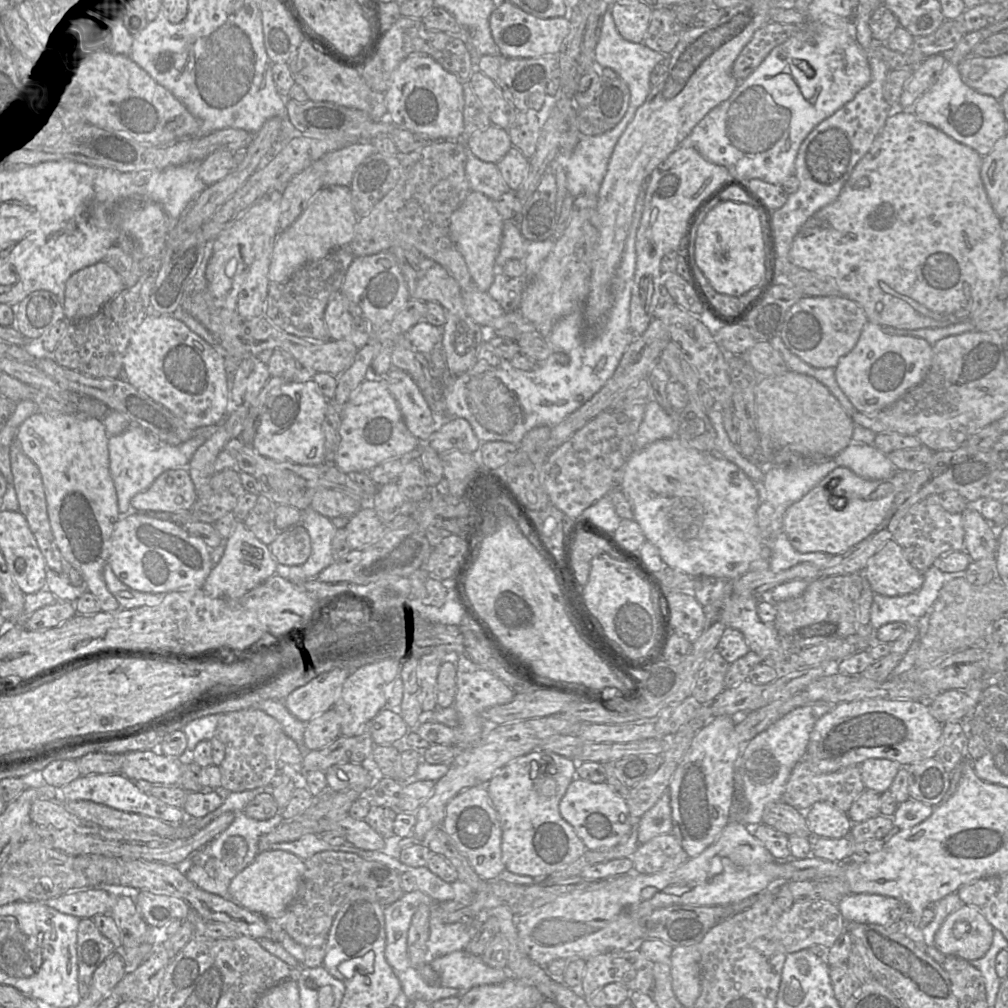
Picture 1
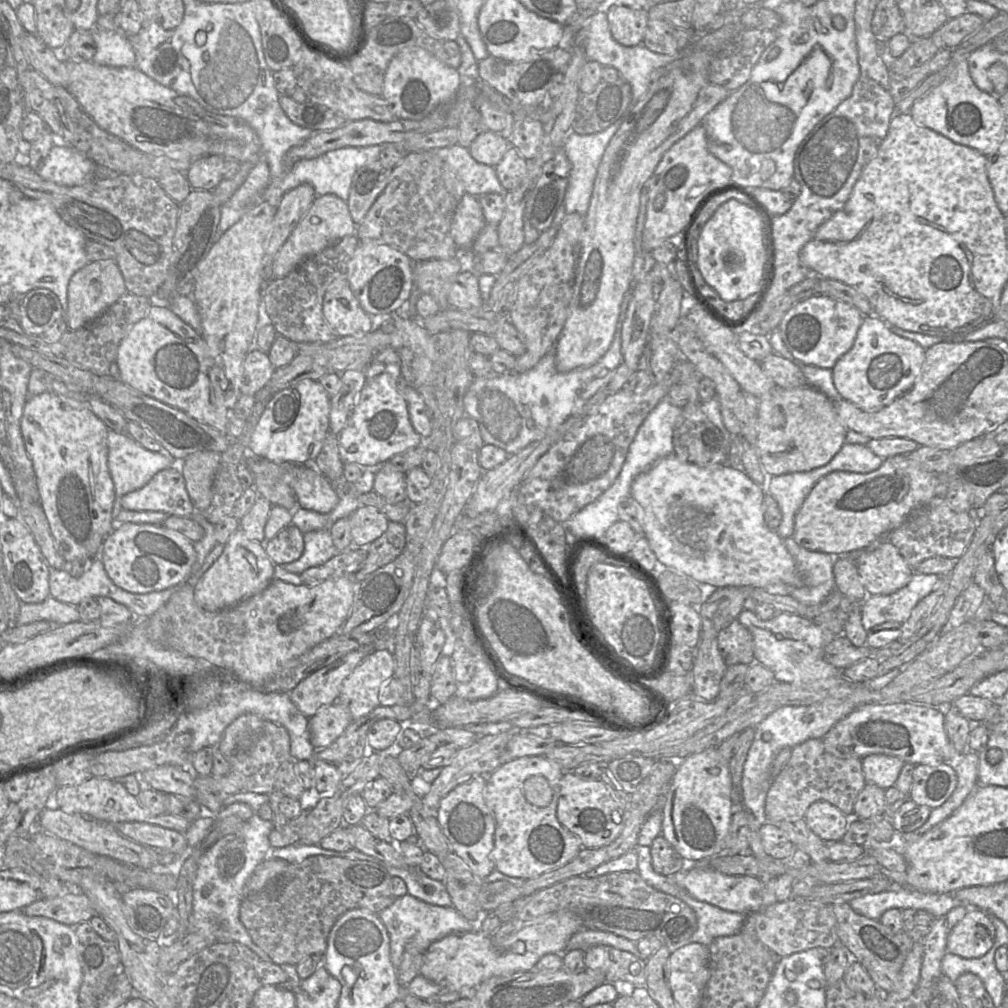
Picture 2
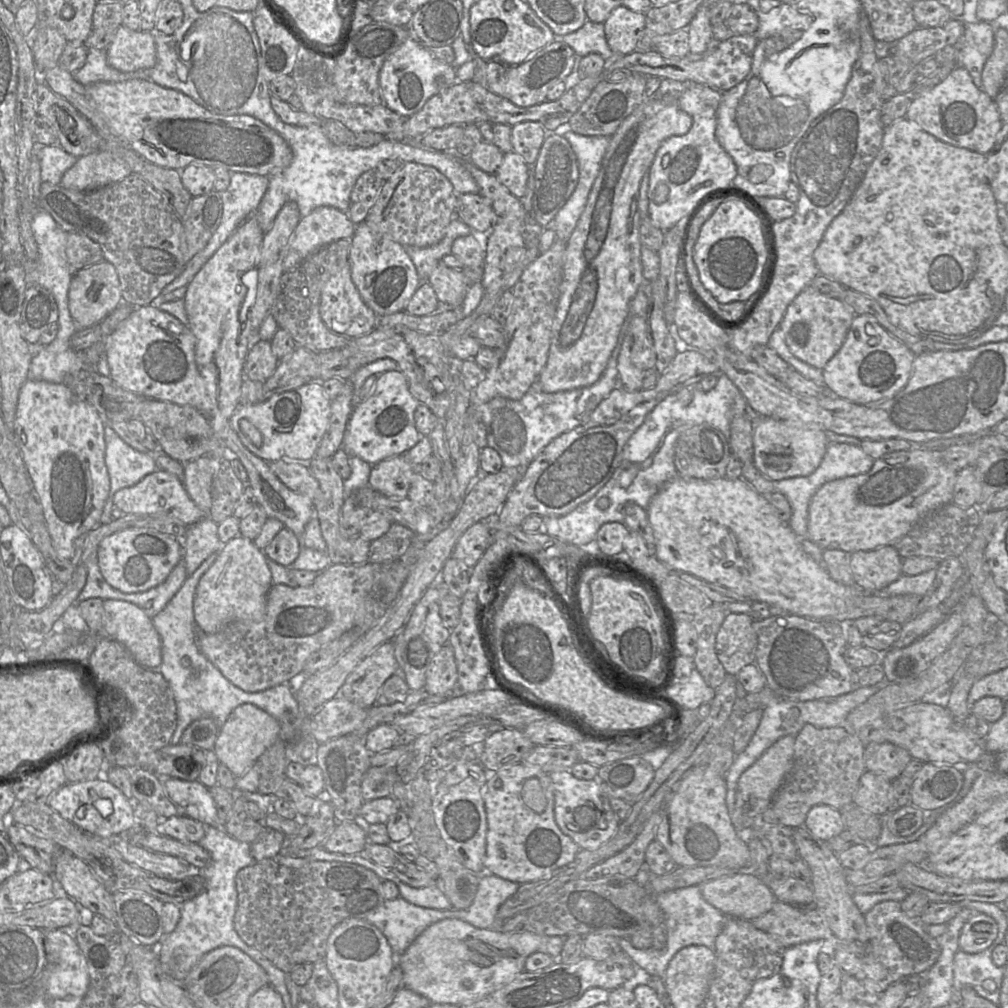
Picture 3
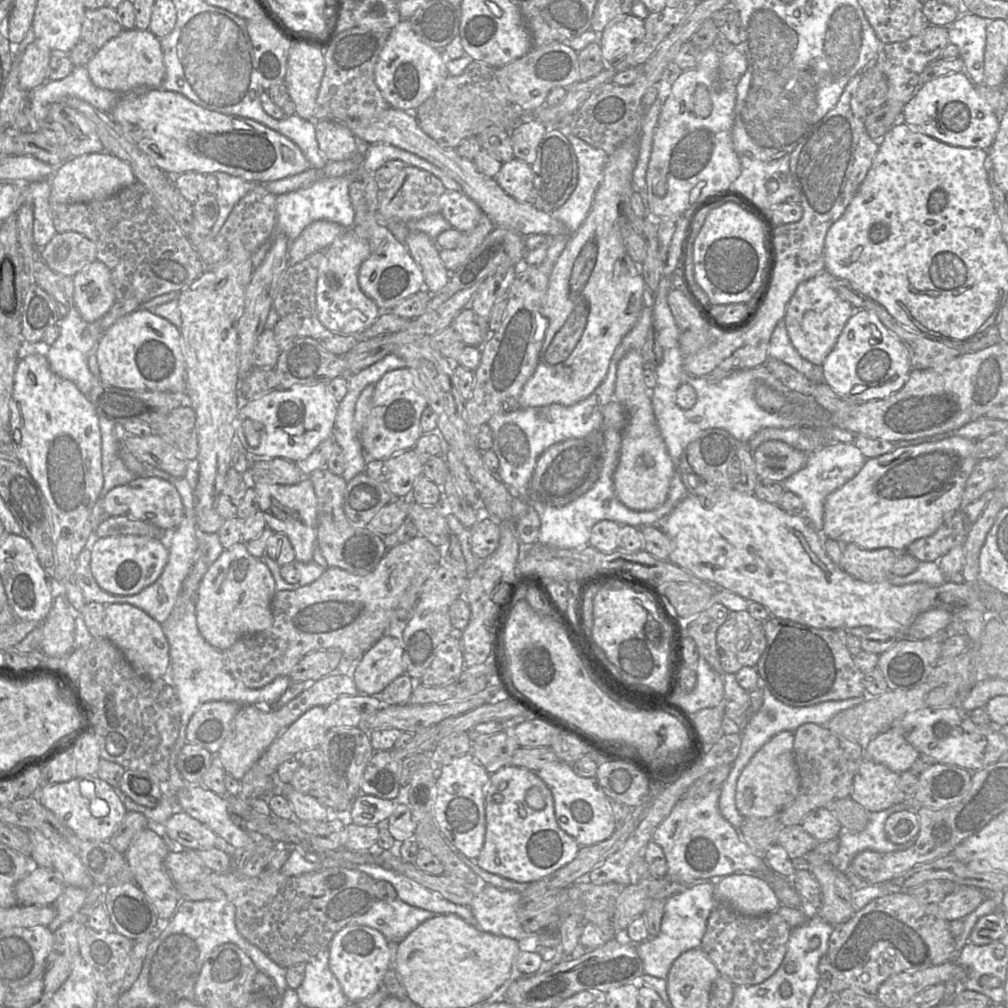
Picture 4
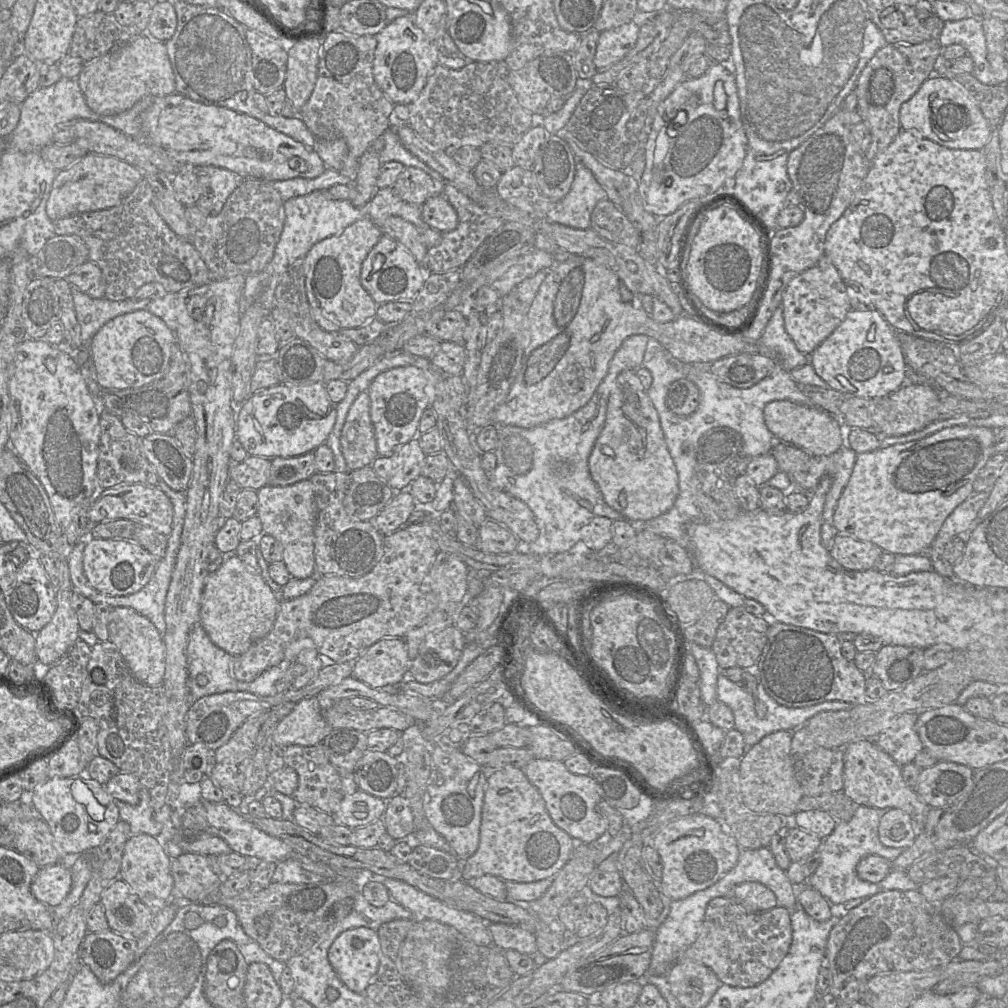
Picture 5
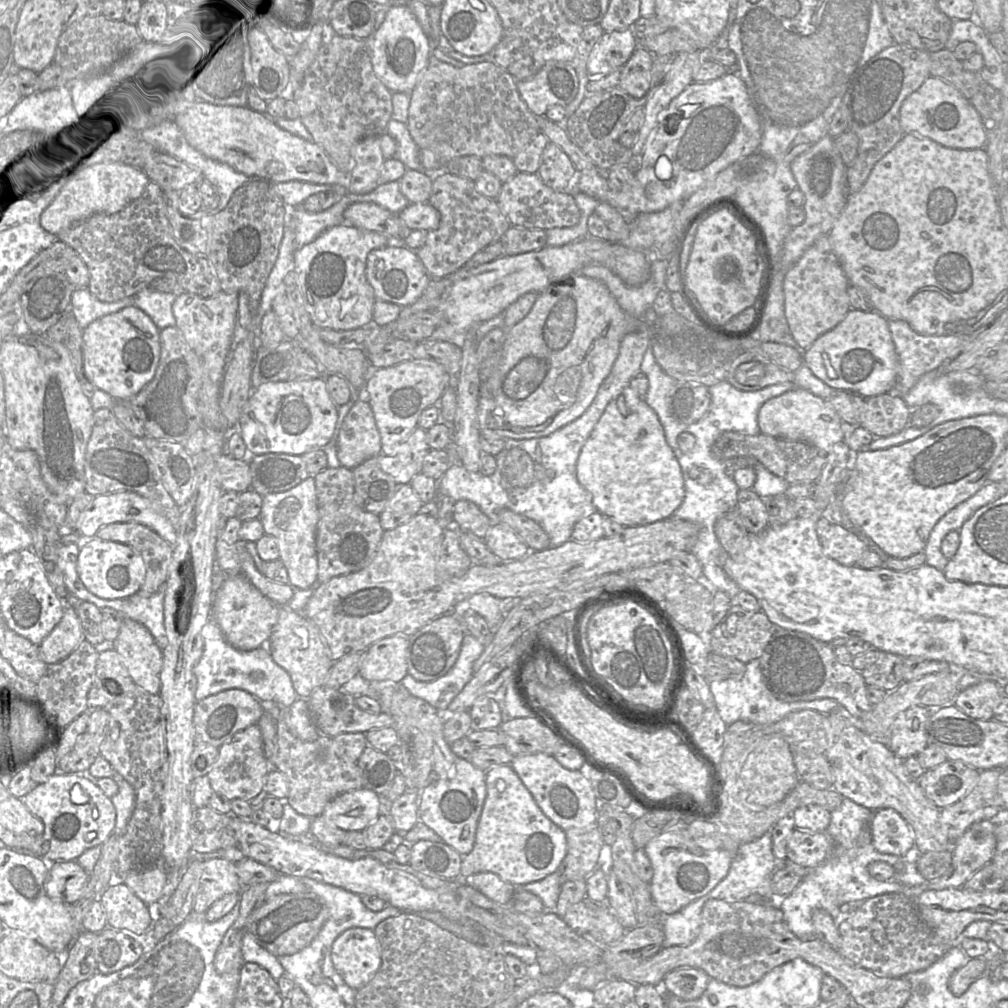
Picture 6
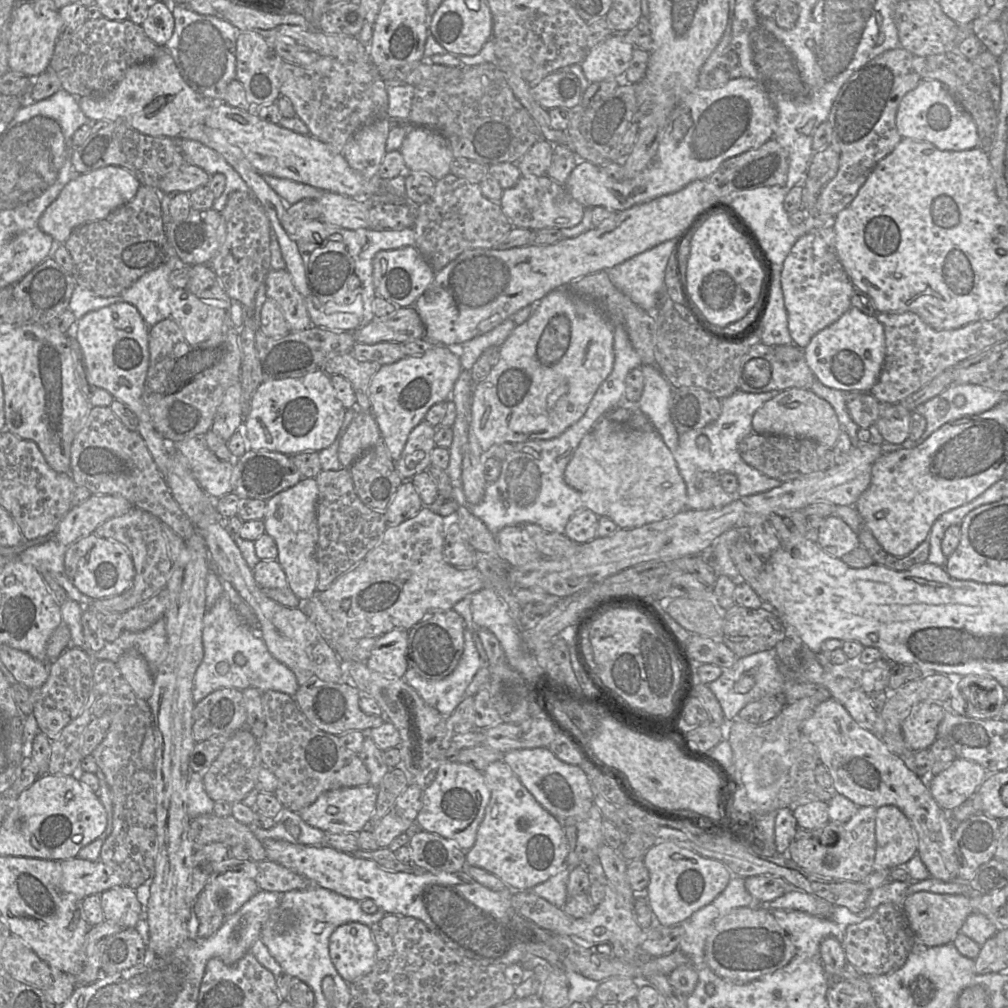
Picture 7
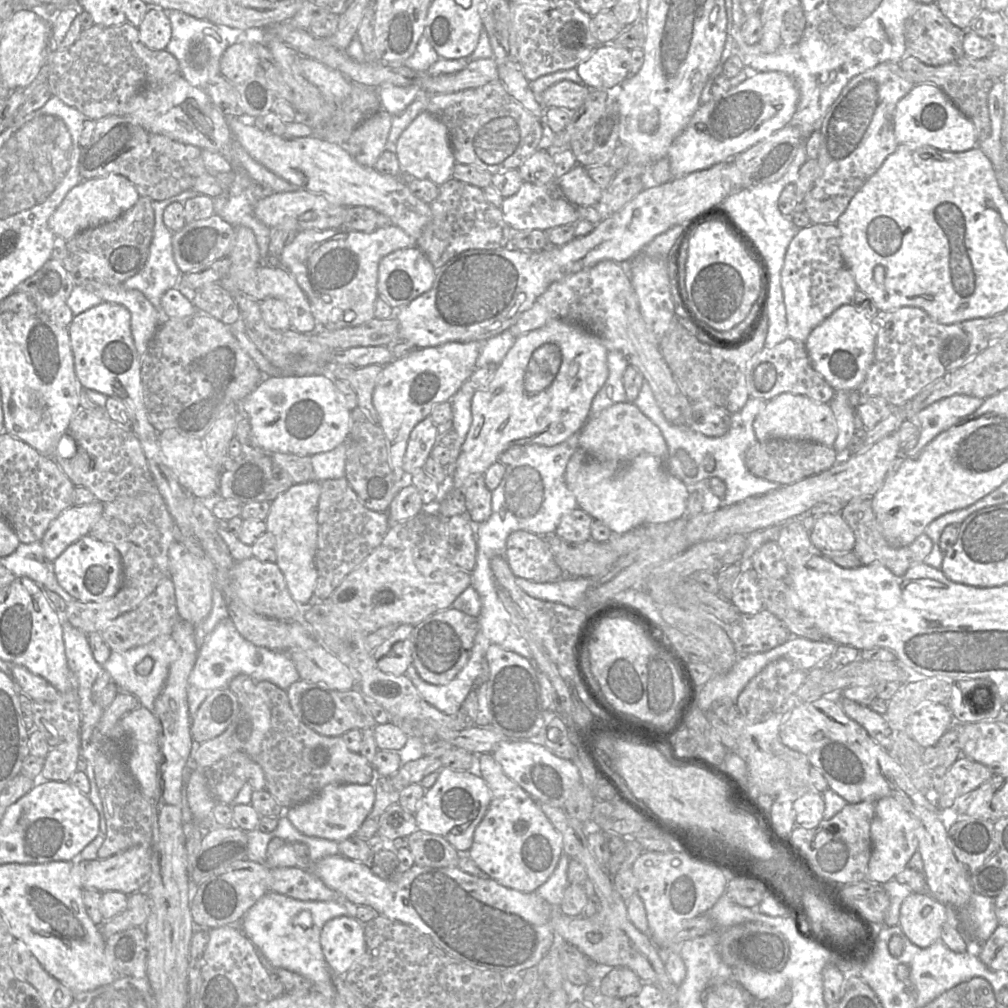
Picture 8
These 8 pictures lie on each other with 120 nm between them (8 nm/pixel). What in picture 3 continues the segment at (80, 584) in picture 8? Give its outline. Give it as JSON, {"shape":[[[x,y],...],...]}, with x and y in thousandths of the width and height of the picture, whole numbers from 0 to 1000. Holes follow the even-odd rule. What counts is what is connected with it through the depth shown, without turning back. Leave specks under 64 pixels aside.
{"shape":[[[127,524],[103,534],[96,546],[105,577],[122,588],[143,587],[161,578],[181,555],[181,542],[173,533],[147,524]]]}

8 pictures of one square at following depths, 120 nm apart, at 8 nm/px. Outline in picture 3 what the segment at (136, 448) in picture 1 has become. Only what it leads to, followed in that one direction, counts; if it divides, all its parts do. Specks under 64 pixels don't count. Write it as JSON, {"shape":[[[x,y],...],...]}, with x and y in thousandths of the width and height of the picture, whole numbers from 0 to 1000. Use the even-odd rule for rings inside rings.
{"shape":[[[105,420],[104,434],[104,461],[109,474],[109,487],[105,495],[97,521],[110,519],[112,515],[112,493],[122,484],[136,480],[147,470],[156,465],[154,453],[147,448],[138,448],[124,439]]]}

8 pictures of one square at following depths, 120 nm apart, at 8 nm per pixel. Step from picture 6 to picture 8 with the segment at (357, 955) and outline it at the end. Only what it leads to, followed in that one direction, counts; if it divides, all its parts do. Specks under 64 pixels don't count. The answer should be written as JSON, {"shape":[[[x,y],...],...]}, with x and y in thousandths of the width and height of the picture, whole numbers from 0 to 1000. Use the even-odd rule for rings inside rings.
{"shape":[[[350,907],[332,910],[322,916],[317,936],[322,952],[334,967],[340,968],[363,943],[359,917]]]}

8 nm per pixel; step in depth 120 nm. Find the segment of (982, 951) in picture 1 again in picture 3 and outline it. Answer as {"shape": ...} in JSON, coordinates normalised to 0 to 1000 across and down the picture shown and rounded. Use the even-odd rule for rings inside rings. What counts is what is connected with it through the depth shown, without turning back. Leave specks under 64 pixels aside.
{"shape":[[[975,906],[966,907],[954,920],[951,942],[968,946],[979,941],[990,929],[990,917]]]}

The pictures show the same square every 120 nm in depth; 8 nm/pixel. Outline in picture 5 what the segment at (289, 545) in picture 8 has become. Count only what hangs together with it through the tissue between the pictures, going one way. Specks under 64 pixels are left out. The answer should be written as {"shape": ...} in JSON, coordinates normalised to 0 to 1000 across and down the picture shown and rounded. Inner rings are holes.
{"shape":[[[308,475],[300,476],[286,482],[264,481],[255,487],[256,508],[261,528],[272,533],[281,544],[281,558],[289,572],[303,574],[313,567],[313,520],[314,515],[311,480]]]}

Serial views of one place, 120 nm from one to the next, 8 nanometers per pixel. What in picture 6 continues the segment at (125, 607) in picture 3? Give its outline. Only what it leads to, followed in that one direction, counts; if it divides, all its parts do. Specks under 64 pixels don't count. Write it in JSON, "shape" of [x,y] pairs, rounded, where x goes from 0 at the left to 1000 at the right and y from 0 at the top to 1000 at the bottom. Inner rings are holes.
{"shape":[[[123,612],[113,644],[133,678],[150,688],[158,688],[161,645],[140,618]]]}

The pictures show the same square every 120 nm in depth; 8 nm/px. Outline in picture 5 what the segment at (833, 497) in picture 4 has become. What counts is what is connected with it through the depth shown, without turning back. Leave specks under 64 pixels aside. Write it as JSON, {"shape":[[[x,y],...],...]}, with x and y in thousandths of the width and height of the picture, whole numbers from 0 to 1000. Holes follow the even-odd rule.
{"shape":[[[945,423],[913,437],[851,450],[825,521],[830,529],[867,539],[877,548],[919,550],[938,515],[966,489],[968,473],[986,451],[987,428]]]}

